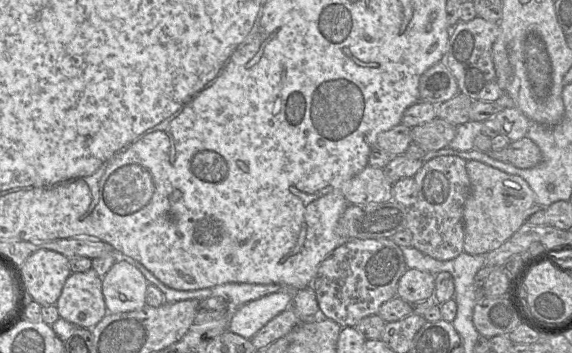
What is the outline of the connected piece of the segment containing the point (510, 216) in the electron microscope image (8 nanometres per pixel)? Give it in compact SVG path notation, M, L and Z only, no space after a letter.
M478 160L466 163L470 194L463 207L463 252L487 254L509 239L537 207L535 194L520 176L505 173Z

